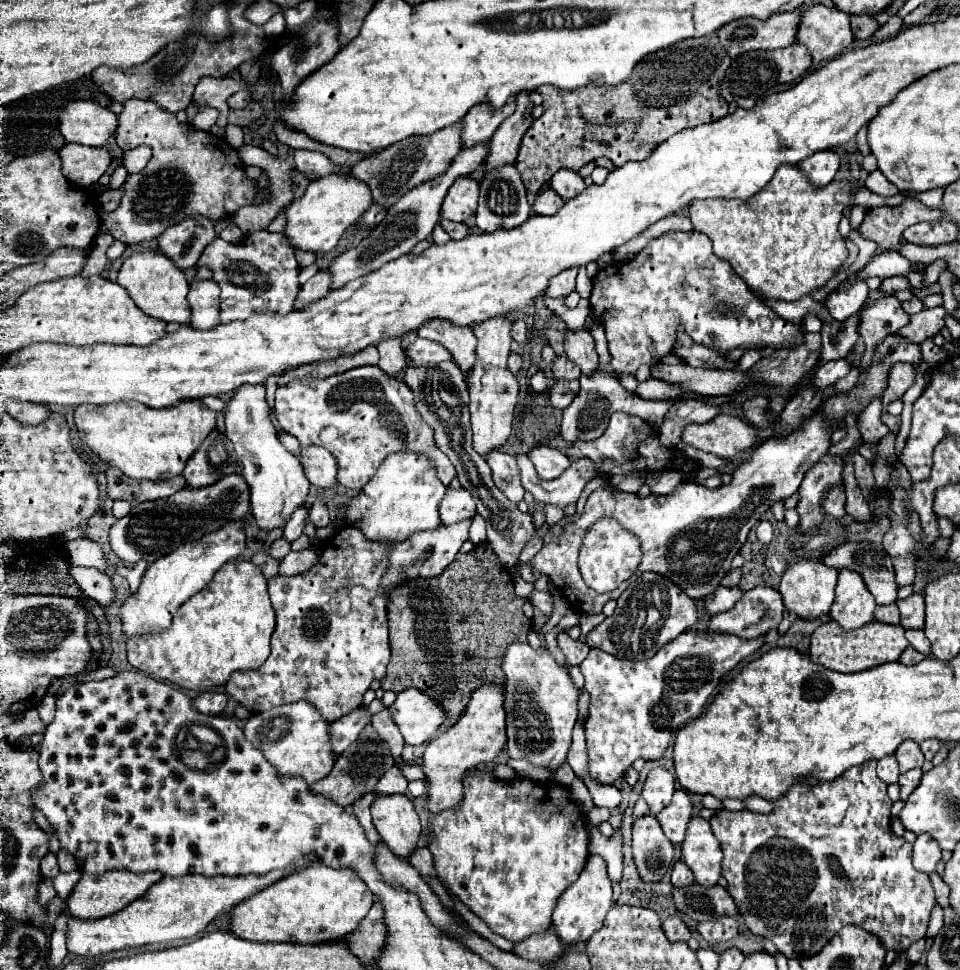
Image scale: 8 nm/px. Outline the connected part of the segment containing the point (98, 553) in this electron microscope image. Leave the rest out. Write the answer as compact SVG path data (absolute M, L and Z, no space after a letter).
M74 539L66 543L68 559L80 567L94 567L98 571L108 569L108 561L104 557L104 551L98 543L92 543L88 539Z

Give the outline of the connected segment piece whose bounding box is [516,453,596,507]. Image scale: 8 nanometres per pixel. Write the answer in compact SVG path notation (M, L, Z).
M518 453L516 461L524 489L530 491L538 503L552 503L560 507L576 503L586 483L596 475L596 465L592 463L592 459L572 459L570 467L558 479L542 481L536 475L532 461L524 453Z

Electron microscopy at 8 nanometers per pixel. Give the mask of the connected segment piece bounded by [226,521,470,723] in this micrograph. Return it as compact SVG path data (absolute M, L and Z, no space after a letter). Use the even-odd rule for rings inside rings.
M468 523L442 525L432 531L418 531L408 543L368 543L356 527L340 529L322 549L316 565L306 573L294 577L276 575L270 579L270 601L276 611L276 629L270 641L270 657L260 669L236 671L226 685L228 695L232 695L250 713L262 713L272 707L280 707L294 701L312 703L326 723L332 723L362 705L362 695L372 681L380 681L386 675L386 665L390 661L388 629L386 629L386 609L392 589L408 579L432 579L442 575L442 571L454 561L456 553L468 539Z

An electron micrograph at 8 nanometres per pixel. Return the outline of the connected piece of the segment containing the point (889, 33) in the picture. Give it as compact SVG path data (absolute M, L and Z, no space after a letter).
M897 15L891 17L886 24L873 34L871 37L872 42L877 43L887 38L895 36L903 27L903 19L900 19Z

